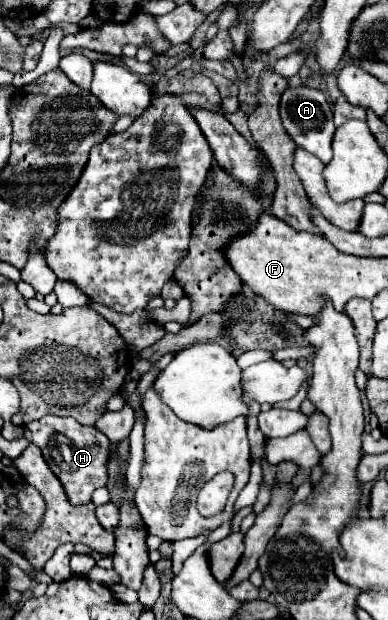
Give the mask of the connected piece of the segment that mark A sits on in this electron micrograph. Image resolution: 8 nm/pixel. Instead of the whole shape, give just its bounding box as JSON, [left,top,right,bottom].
[279,85,335,163]

